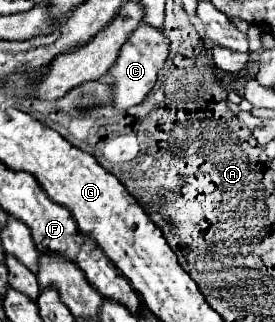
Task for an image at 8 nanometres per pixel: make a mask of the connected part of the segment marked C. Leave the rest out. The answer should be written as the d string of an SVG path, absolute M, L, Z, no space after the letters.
M139 26L131 32L129 40L121 46L121 52L115 60L115 66L111 66L109 76L113 76L113 108L127 110L131 106L137 106L143 102L147 92L157 82L157 72L165 64L169 52L169 38L163 34L163 30L151 30L151 26Z

